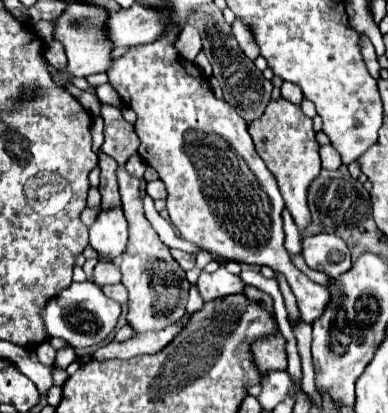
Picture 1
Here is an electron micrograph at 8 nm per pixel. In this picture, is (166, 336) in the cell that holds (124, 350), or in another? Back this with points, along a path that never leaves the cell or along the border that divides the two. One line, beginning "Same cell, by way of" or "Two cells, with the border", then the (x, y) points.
Same cell, by way of (144, 344)

